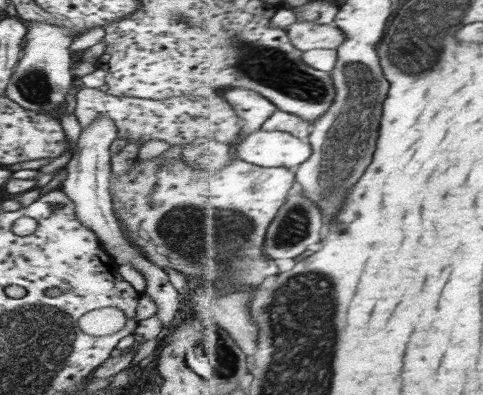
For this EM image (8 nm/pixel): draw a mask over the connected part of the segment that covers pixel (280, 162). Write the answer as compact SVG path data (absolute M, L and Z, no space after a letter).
M259 129L244 134L234 145L234 157L262 167L287 167L295 170L313 154L307 139L290 132Z

